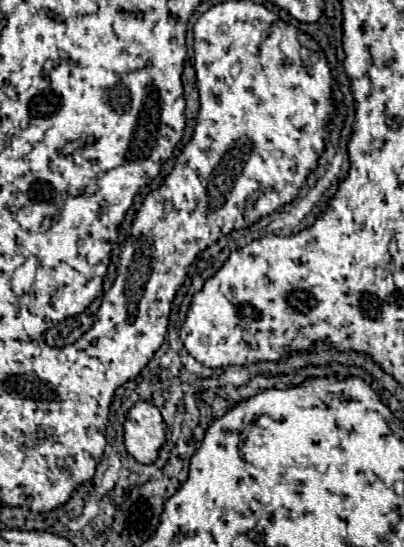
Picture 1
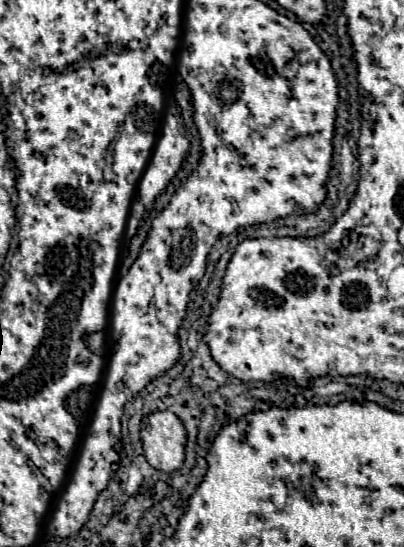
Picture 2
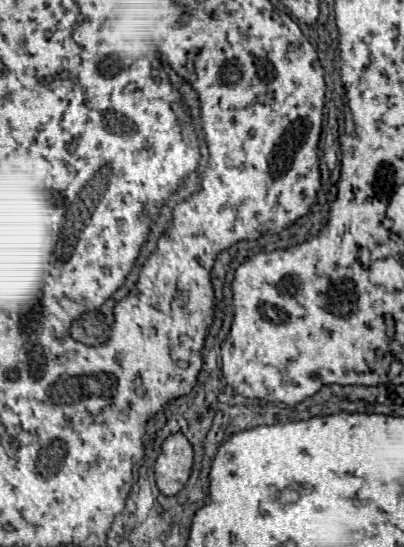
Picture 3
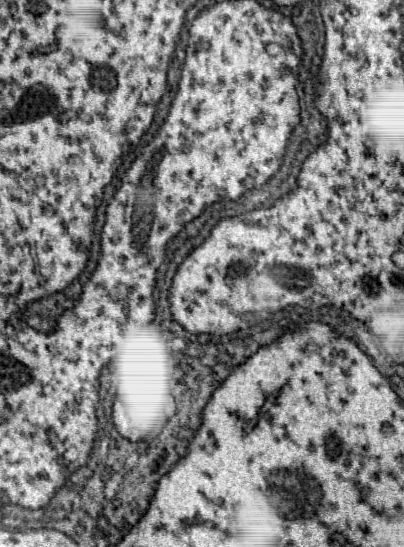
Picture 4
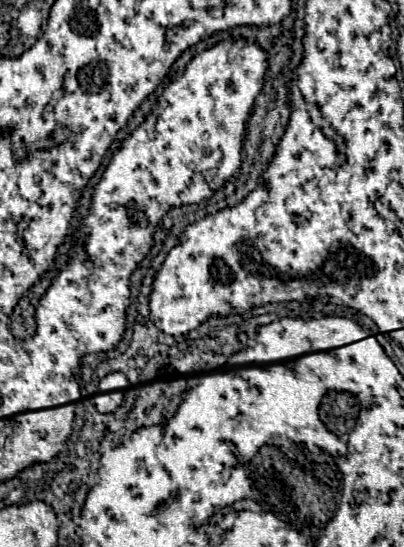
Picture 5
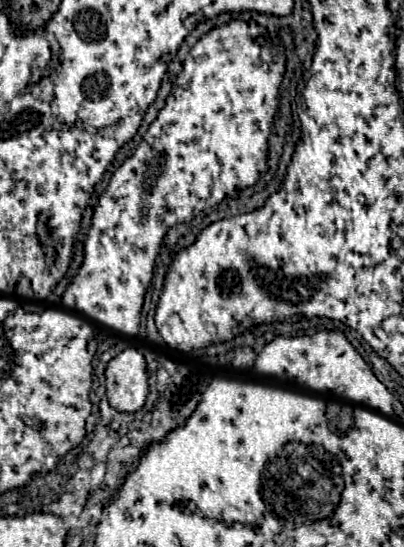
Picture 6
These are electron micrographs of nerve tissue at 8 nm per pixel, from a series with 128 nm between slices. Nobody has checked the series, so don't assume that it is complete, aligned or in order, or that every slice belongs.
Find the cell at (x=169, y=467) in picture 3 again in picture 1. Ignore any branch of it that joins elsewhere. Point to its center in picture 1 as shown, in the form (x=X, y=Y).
(x=146, y=432)

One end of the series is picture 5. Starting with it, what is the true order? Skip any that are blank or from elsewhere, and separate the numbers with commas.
5, 6, 4, 1, 2, 3

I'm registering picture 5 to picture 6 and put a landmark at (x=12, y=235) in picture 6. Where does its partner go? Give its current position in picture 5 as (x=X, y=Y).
(x=9, y=238)

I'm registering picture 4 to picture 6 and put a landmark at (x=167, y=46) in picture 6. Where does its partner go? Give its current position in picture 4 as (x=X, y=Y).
(x=170, y=37)

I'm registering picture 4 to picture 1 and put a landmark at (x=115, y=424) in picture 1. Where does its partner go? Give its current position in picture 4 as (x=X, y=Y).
(x=117, y=411)

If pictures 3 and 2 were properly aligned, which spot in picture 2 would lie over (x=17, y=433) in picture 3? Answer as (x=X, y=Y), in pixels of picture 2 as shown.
(x=42, y=438)

